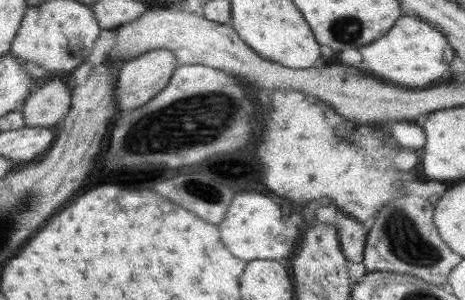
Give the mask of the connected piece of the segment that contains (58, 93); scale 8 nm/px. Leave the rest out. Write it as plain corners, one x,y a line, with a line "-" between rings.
54,79
31,91
20,108
28,127
56,128
71,109
71,86
66,79

